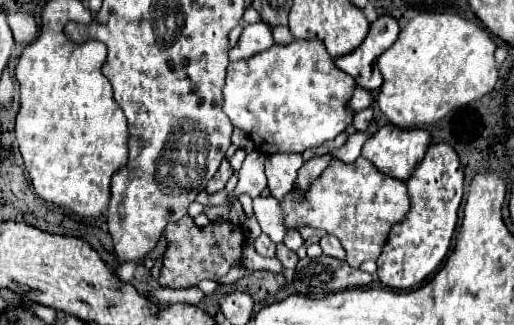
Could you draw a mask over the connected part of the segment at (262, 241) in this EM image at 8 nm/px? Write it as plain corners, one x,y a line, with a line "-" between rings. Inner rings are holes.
264,233
254,241
254,247
260,255
274,255
276,253
276,245

